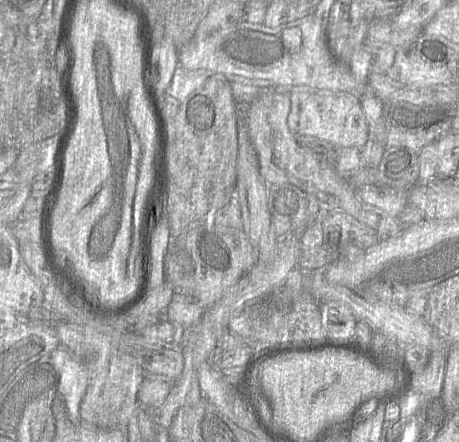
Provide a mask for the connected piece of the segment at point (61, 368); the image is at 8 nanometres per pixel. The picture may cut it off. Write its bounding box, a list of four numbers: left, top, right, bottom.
[49,344,88,424]

